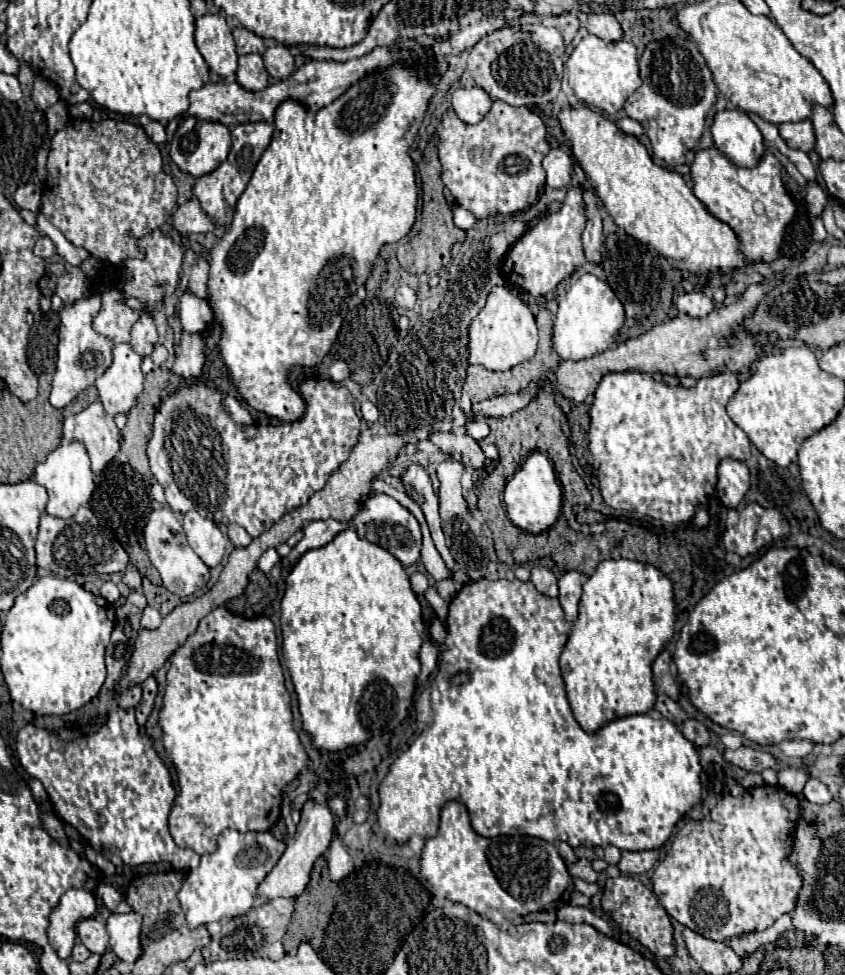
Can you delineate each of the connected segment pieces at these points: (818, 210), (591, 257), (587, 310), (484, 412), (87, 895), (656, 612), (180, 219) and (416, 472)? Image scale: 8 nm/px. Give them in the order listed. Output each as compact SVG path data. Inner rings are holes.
M808 183L806 185L806 205L808 205L808 211L814 217L822 215L824 207L826 207L826 195L824 195L824 191L818 183Z
M582 187L582 191L584 191L584 203L586 203L586 229L584 229L584 235L582 235L584 251L586 251L588 261L600 263L600 247L602 247L602 241L604 241L602 219L600 219L600 211L598 211L600 199L588 187Z
M592 273L582 275L558 305L554 319L554 349L564 361L582 361L606 351L624 325L624 305L610 285Z
M530 385L524 393L518 393L518 395L500 395L494 399L486 399L474 407L474 419L512 415L514 411L526 407L536 397L536 391L538 391L538 385Z
M70 889L62 893L56 909L50 913L50 923L46 929L48 941L60 959L68 959L72 955L72 947L76 943L76 925L94 915L96 899L90 891Z
M608 559L596 567L594 575L584 583L580 615L574 621L572 633L560 657L560 669L570 707L586 733L596 733L608 721L626 715L648 713L654 707L656 687L652 681L652 661L672 639L674 621L672 583L660 569L632 559Z
M192 197L182 207L178 207L174 215L174 229L180 235L208 233L208 231L214 231L214 221L210 219L210 215L206 215L206 211L202 211L198 199Z
M410 465L406 469L406 473L400 477L402 479L402 487L406 489L406 495L420 505L424 517L426 517L426 523L430 527L430 533L432 533L432 539L434 539L434 545L438 549L438 553L442 555L442 559L446 561L446 567L448 569L454 569L454 559L444 543L444 533L442 533L442 527L440 527L440 515L438 515L438 495L434 493L432 489L432 481L430 481L430 475L424 467L420 465Z

